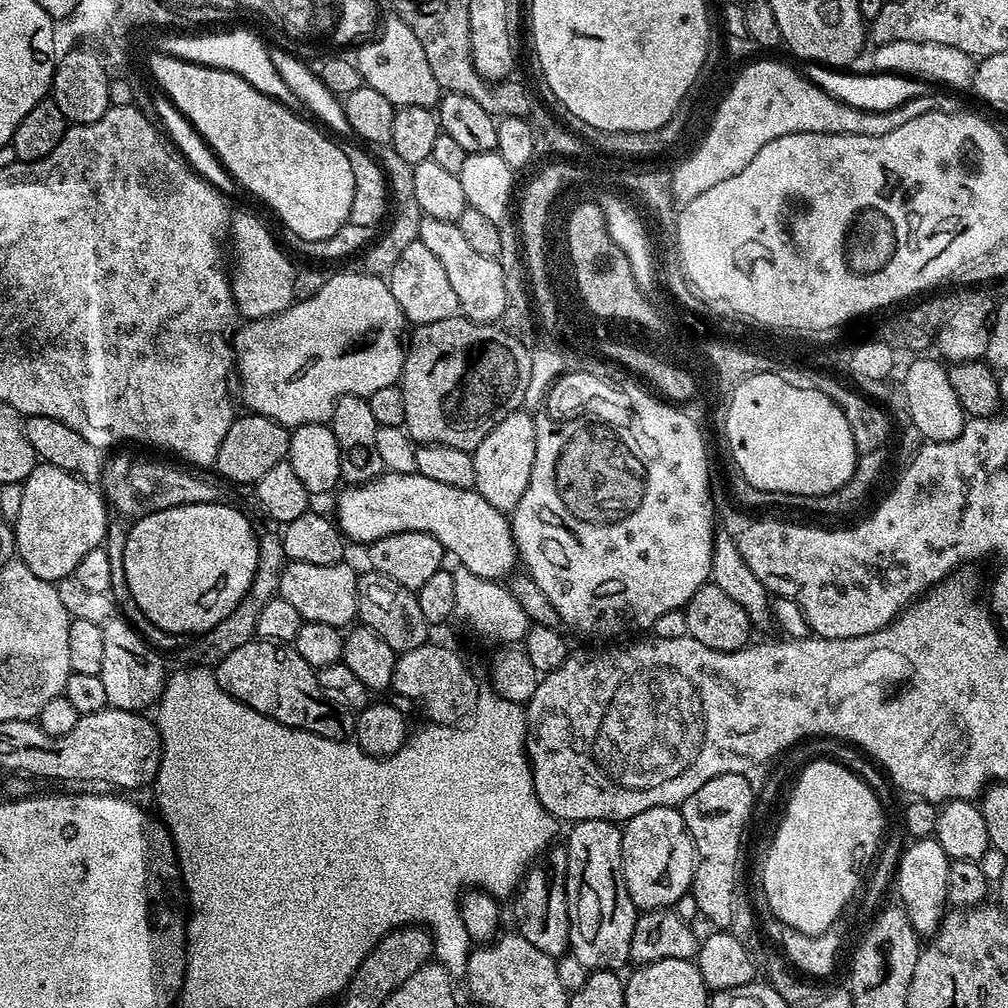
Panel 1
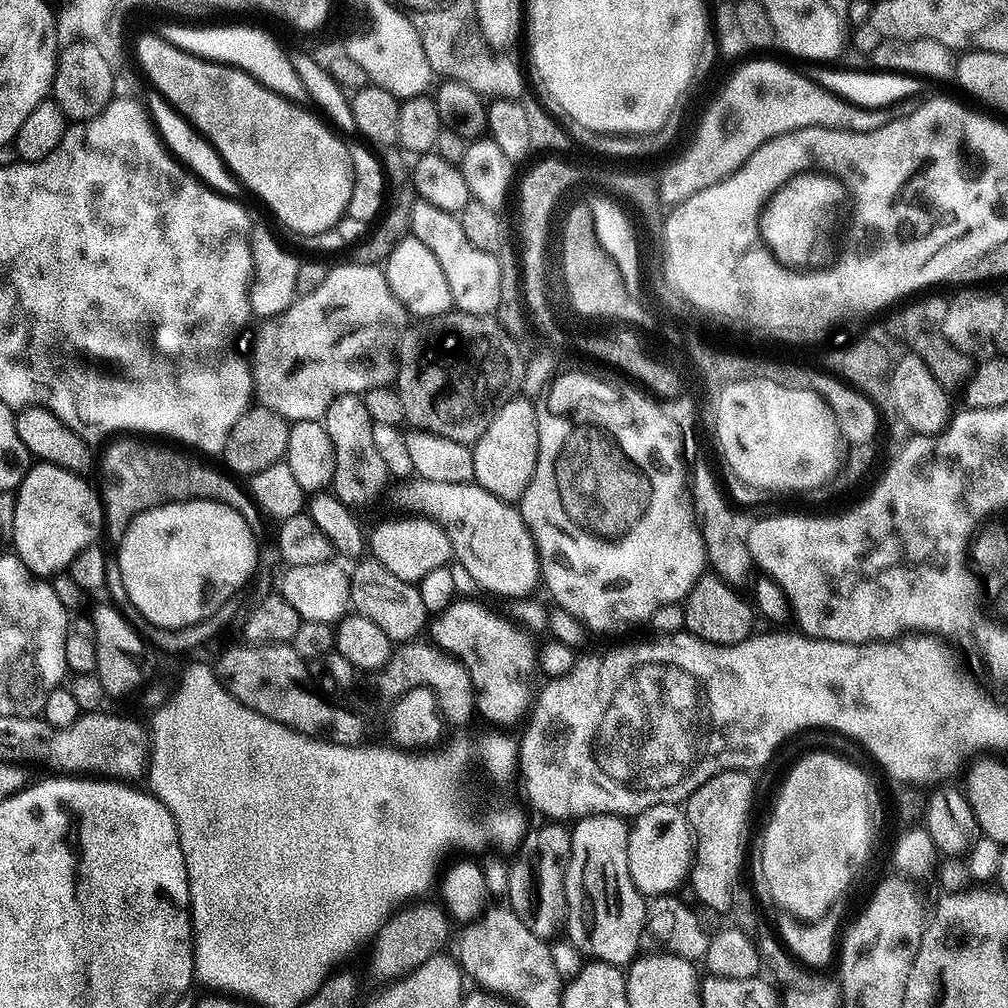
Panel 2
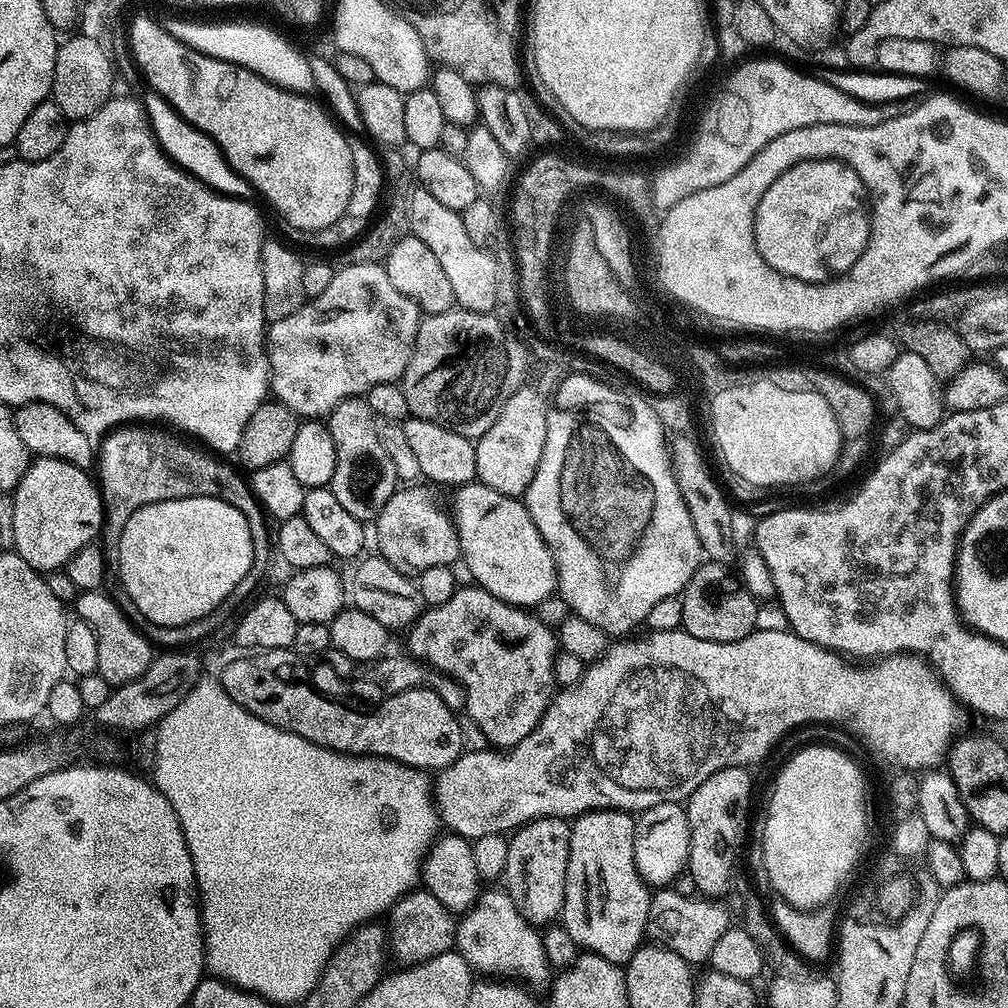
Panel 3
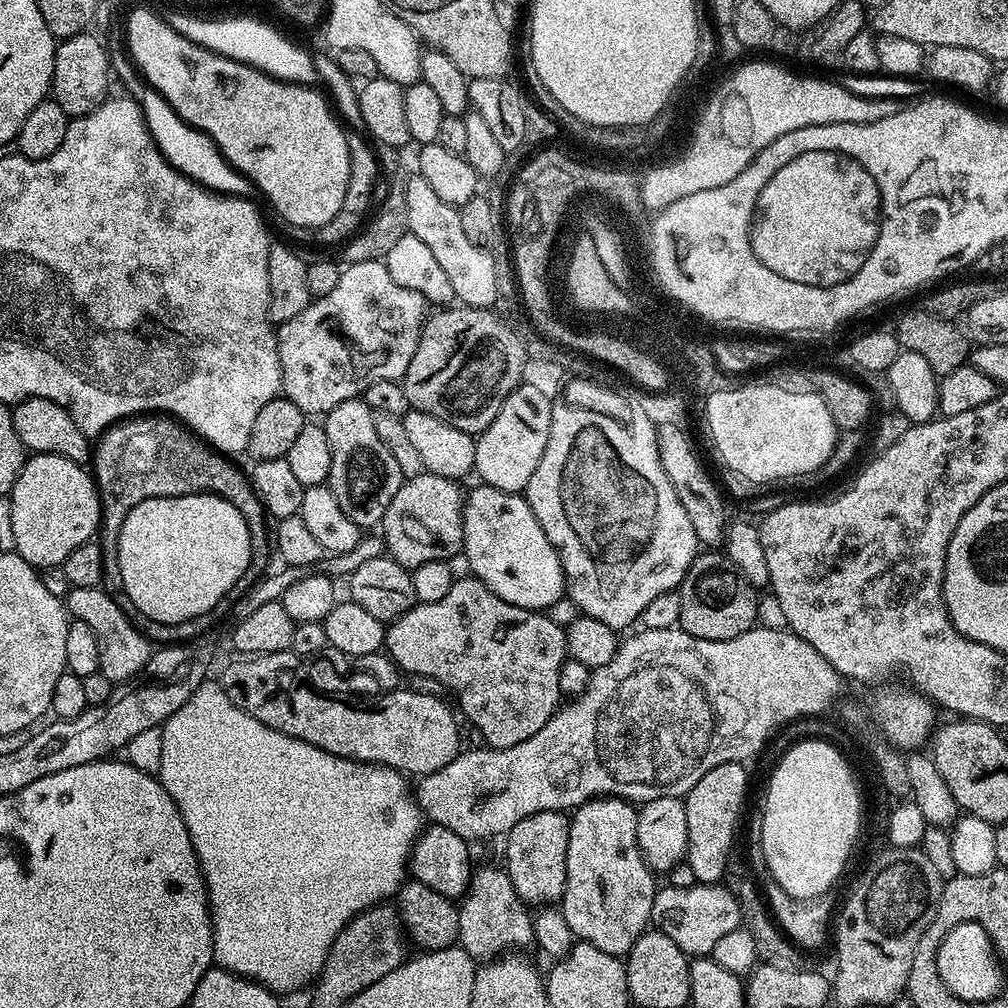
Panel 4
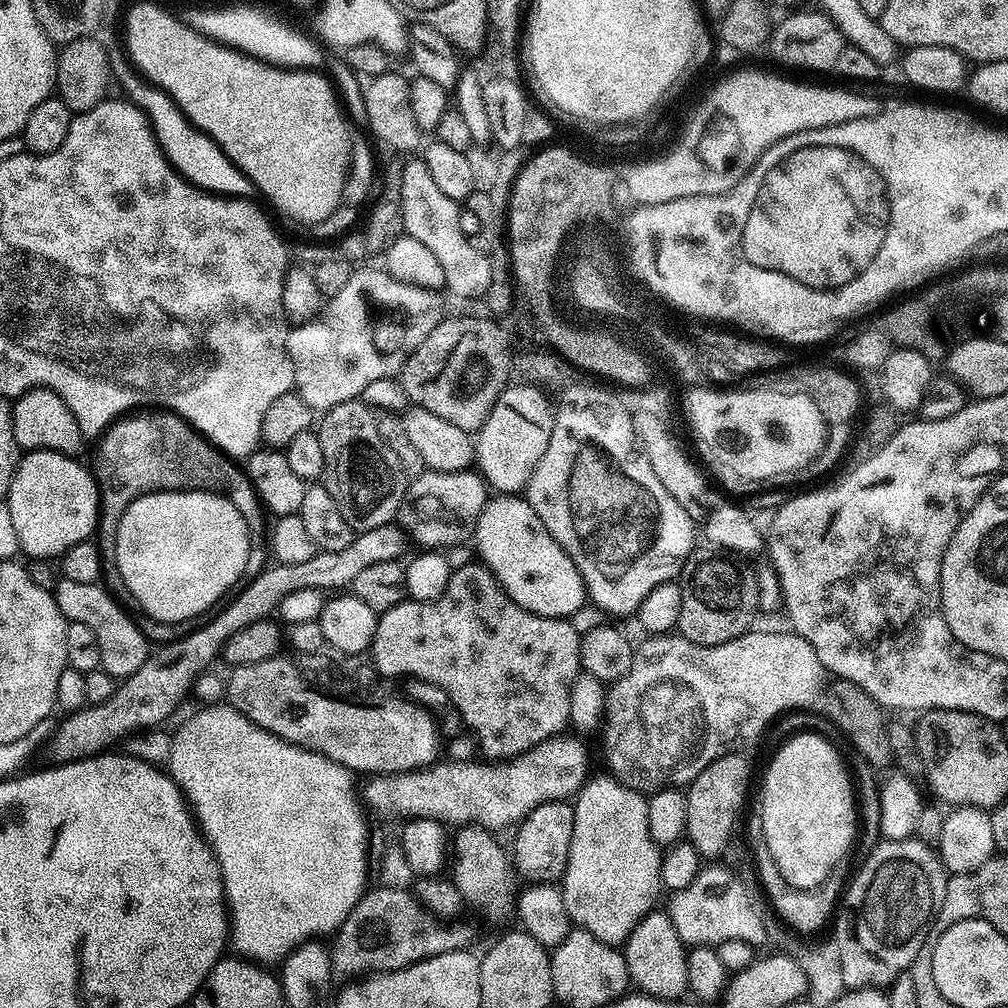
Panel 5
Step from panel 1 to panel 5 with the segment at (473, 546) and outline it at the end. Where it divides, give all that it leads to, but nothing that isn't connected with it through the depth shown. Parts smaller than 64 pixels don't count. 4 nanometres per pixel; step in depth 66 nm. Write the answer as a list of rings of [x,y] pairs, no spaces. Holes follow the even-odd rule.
[[[496,494],[489,499],[483,510],[480,511],[480,517],[476,523],[475,544],[476,552],[480,555],[477,556],[479,563],[491,570],[492,577],[504,587],[504,592],[518,606],[539,616],[568,618],[586,603],[584,583],[578,574],[578,568],[562,550],[558,541],[552,537],[550,530],[546,530],[542,518],[538,518],[538,514],[534,514],[534,510],[523,495]]]

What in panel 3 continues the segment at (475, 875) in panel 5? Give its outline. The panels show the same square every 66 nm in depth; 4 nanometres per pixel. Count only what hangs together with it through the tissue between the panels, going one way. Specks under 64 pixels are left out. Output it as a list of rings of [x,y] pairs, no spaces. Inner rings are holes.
[[[481,891],[480,899],[476,901],[475,906],[459,917],[456,925],[455,951],[459,952],[469,968],[477,973],[485,972],[488,975],[485,977],[523,982],[529,989],[547,989],[553,979],[554,969],[546,958],[541,933],[528,924],[526,918],[522,918],[522,914],[518,914],[518,906],[514,906],[507,891],[499,891]]]

